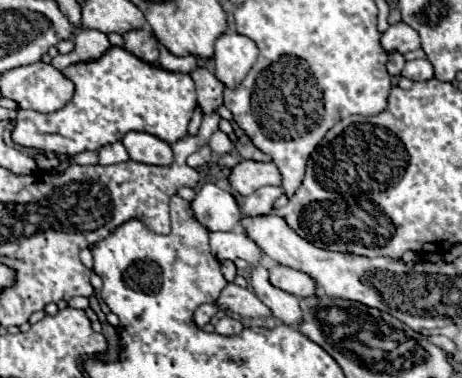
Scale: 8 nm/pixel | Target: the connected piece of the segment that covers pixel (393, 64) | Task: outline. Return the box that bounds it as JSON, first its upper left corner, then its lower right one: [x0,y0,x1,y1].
[388,52,404,76]

